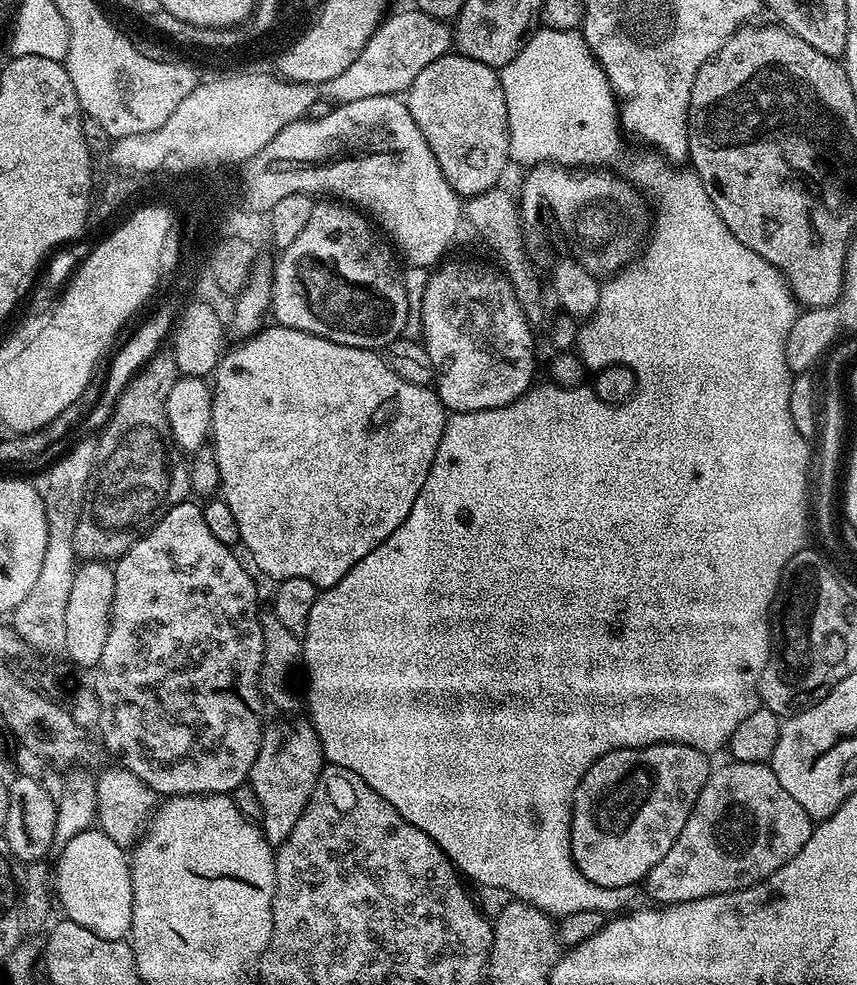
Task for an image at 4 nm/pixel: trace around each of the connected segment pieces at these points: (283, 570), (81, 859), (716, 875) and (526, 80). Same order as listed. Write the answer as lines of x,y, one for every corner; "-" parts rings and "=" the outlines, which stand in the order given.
265,327
255,335
240,342
237,348
229,347
220,360
214,373
212,385
212,430
210,433
210,449
216,460
220,475
219,495
230,506
234,519
238,521
240,544
248,547
252,560
256,563
257,573
265,572
272,582
286,578
306,578
317,589
323,590
334,586
354,565
374,546
378,546
410,514
410,506
414,506
414,498
418,498
418,490
422,490
422,482
426,482
426,474
434,462
434,454
438,450
438,442
442,442
446,409
439,396
431,387
406,382
406,378
398,378
390,366
386,366
383,355
370,348
342,346
338,342
330,342
321,336
306,334
302,330
=
89,828
76,834
74,838
65,841
61,848
56,872
54,868
54,888
58,890
63,915
107,941
125,939
131,933
133,914
132,874
127,851
99,828
=
727,763
709,776
706,786
702,786
702,794
698,794
698,802
694,802
690,818
686,818
686,826
682,826
682,834
666,850
666,858
648,872
642,888
648,891
652,899
649,901
667,906
749,888
786,866
806,846
814,827
812,816
794,802
794,797
778,782
774,770
768,764
=
541,27
539,30
533,31
528,39
524,41
522,50
518,50
516,57
513,58
507,66
499,69
499,73
502,94
506,96
509,157
516,158
516,156
524,156
525,165
528,166
535,166
538,164
558,164
569,170
580,170
585,166
604,166
600,164
610,163
611,160
619,154
622,129
620,126
620,109
618,107
616,93
613,92
610,82
602,70
602,66
594,58
590,46
584,41
583,35
581,35
579,31
573,30
567,32
566,30
550,30
546,27

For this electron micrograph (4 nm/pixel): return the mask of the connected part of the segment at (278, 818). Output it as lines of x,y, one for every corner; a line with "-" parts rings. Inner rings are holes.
280,718
277,724
263,729
260,749
254,758
250,783
258,802
262,802
262,831
268,843
279,846
294,830
306,810
316,779
326,766
324,751
311,719

